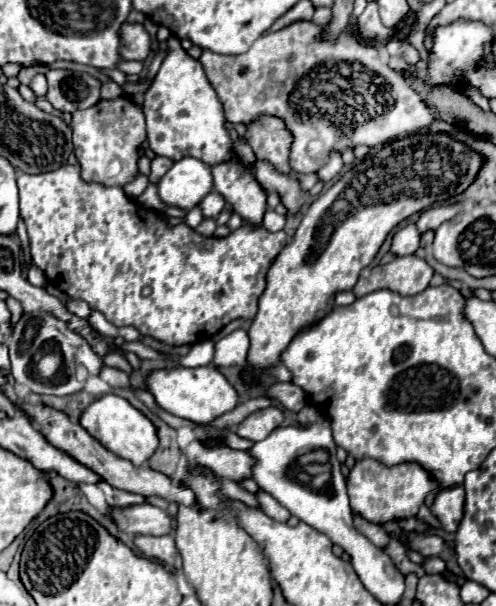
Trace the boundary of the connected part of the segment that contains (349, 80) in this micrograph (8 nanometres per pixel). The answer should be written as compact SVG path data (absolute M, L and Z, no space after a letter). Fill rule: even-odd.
M298 20L298 22L292 22L290 26L278 30L278 32L268 32L264 36L260 36L252 48L244 54L216 54L216 52L210 52L210 50L204 50L202 56L200 56L200 64L204 66L204 72L210 80L210 84L214 86L218 98L222 100L224 104L224 114L226 114L226 120L232 122L232 124L250 124L250 122L256 122L260 116L276 116L280 120L284 120L284 126L288 128L288 132L292 134L292 148L290 148L290 168L294 172L304 172L304 166L306 166L306 144L314 138L320 138L324 142L324 146L330 150L330 152L344 152L346 148L354 148L354 146L384 146L392 140L400 140L404 136L412 136L412 134L420 134L424 132L426 128L430 128L438 116L432 112L432 108L426 104L426 98L416 92L416 88L398 72L394 72L392 68L388 68L380 56L378 56L378 50L368 44L366 40L362 40L358 34L354 32L340 32L340 36L334 40L334 38L328 38L328 26L320 26L320 24L314 24L314 22L308 22L308 20Z

